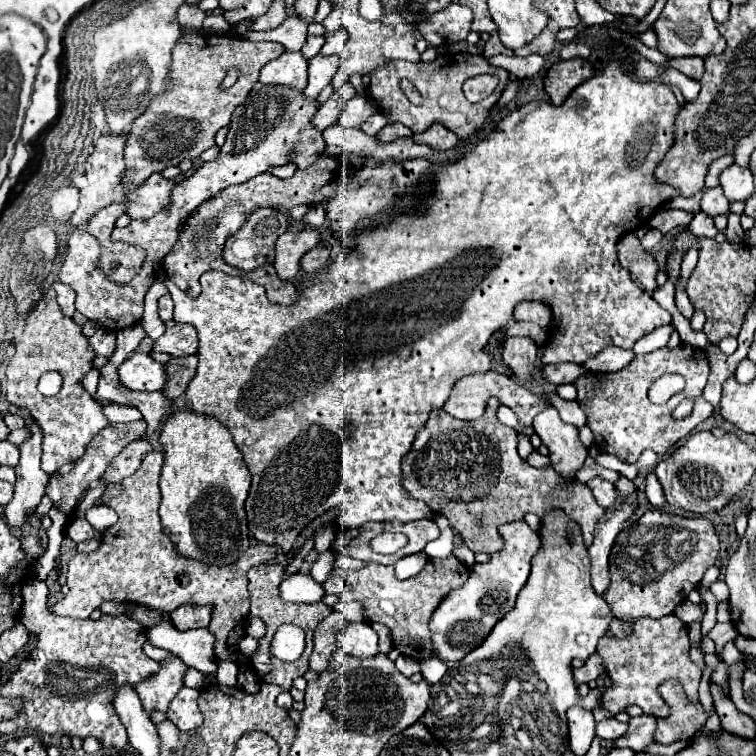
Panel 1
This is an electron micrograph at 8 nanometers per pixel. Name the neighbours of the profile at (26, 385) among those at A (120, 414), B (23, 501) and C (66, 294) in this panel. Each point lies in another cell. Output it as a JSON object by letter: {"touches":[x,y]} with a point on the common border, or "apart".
{"A":{"touches":[104,414]},"B":{"touches":[41,446]},"C":{"touches":[60,307]}}

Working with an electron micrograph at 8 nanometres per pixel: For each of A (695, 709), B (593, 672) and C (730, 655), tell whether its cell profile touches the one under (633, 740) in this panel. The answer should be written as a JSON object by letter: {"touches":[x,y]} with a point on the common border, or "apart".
{"A":{"touches":[655,729]},"B":"apart","C":"apart"}

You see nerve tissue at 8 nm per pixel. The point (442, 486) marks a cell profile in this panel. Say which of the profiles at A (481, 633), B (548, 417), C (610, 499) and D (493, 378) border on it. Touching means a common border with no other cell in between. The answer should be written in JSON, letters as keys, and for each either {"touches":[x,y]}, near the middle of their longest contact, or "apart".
{"A":{"touches":[500,534]},"B":{"touches":[561,477]},"C":{"touches":[594,497]},"D":{"touches":[473,419]}}

